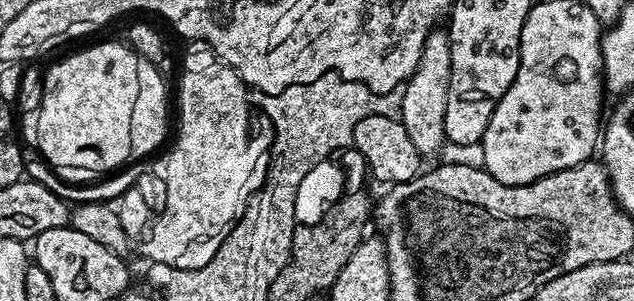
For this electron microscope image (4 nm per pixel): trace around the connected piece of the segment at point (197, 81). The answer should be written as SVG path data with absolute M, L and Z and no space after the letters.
M191 41L185 46L187 49L180 53L180 72L176 77L178 85L178 134L174 137L174 146L170 149L170 154L166 157L166 202L162 205L162 210L155 217L146 217L146 201L138 194L138 191L131 191L116 201L116 208L120 215L120 223L124 227L124 235L129 239L133 252L139 253L142 257L147 257L154 265L167 265L173 269L199 269L220 251L220 243L230 233L231 227L242 218L242 212L246 210L246 205L250 198L257 193L258 188L266 181L267 162L264 160L264 149L250 142L250 101L246 98L248 86L242 81L242 77L227 62L222 61L212 51L212 47L203 41Z

